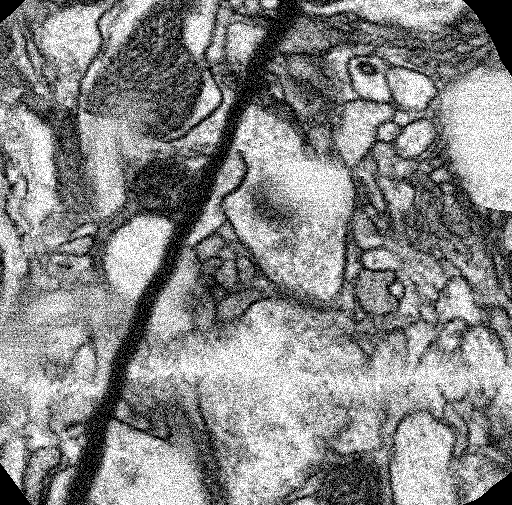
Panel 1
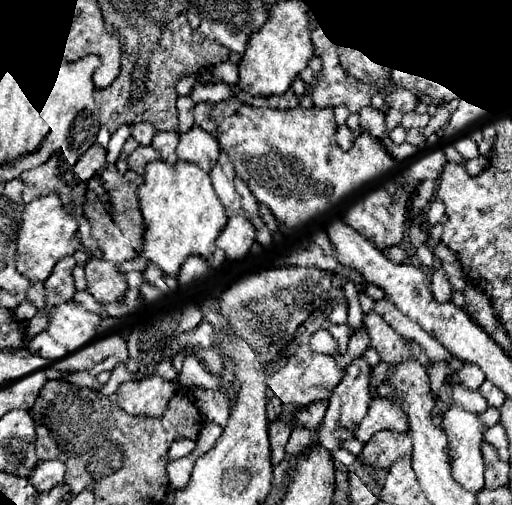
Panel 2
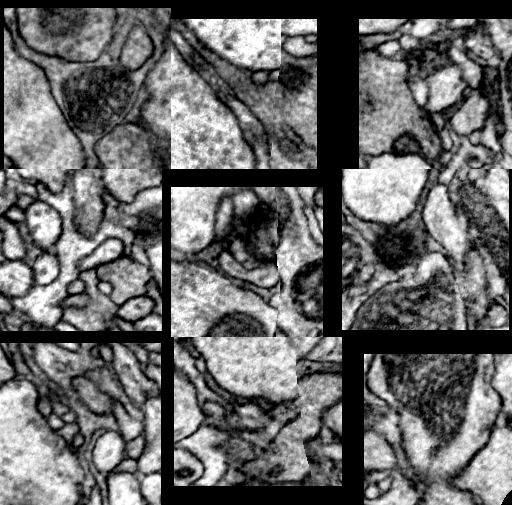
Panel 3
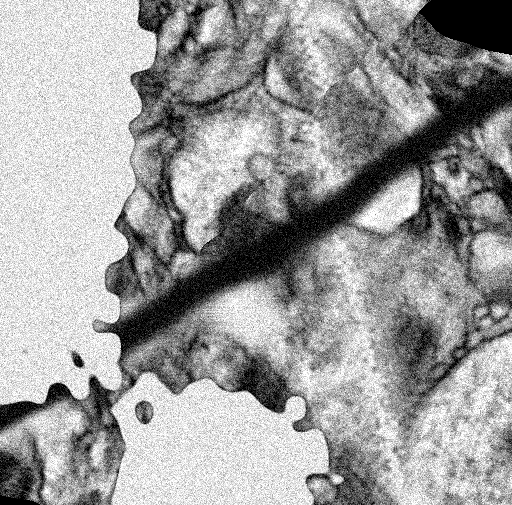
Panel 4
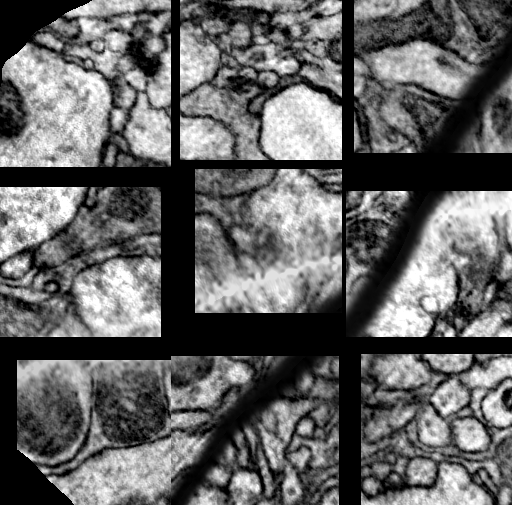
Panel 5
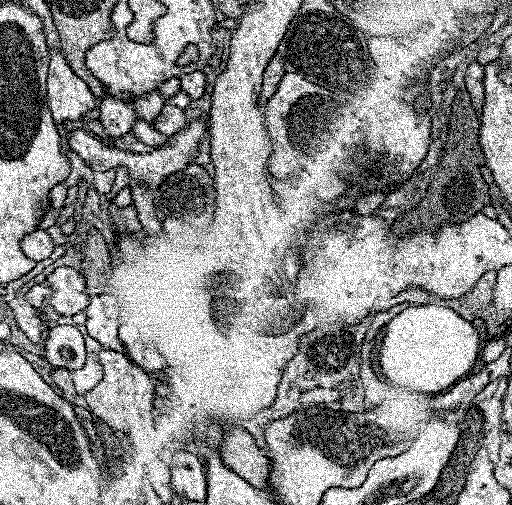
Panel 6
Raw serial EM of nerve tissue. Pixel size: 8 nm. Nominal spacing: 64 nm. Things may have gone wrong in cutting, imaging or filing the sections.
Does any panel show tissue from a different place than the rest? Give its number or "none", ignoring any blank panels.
2

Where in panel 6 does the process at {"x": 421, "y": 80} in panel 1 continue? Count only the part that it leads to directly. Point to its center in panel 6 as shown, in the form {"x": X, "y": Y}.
{"x": 68, "y": 300}

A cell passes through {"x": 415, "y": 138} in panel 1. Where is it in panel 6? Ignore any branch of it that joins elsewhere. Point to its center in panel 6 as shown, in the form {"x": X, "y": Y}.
{"x": 67, "y": 282}

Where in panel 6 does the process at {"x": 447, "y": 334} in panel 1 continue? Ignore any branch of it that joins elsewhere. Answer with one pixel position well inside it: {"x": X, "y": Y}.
{"x": 172, "y": 121}

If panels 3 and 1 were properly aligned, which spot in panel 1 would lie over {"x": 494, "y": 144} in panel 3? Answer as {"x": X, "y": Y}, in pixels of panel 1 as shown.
{"x": 35, "y": 268}

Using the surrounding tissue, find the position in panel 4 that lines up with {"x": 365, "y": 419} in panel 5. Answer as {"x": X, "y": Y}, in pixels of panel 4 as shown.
{"x": 126, "y": 279}

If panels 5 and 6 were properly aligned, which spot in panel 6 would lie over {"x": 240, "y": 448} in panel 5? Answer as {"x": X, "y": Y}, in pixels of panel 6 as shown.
{"x": 153, "y": 135}

